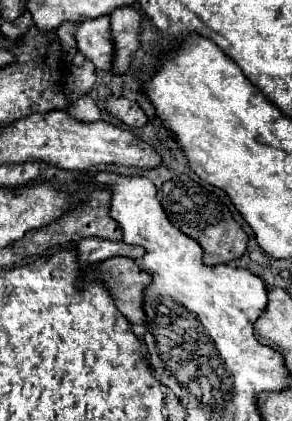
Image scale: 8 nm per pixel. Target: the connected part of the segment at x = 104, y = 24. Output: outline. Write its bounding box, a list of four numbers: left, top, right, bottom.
[75,16,115,70]

